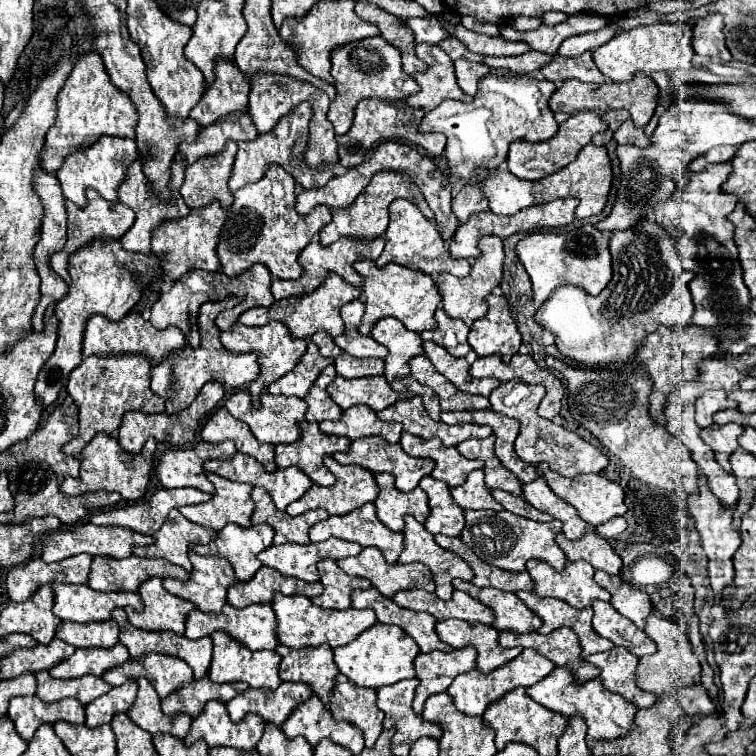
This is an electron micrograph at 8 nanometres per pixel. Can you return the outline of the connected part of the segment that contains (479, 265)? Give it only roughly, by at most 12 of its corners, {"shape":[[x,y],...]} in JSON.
{"shape":[[479,240],[467,278],[439,274],[449,316],[475,322],[503,276],[503,240]]}

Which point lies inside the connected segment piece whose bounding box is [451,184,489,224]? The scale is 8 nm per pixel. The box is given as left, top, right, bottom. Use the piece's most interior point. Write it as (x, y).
(470, 200)

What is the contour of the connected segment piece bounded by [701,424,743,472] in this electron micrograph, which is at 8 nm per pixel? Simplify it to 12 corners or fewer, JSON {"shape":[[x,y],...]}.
{"shape":[[713,424],[701,438],[717,462],[731,472],[729,456],[743,434],[739,424]]}

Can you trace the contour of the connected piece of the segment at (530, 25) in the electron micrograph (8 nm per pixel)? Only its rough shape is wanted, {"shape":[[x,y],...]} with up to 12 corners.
{"shape":[[513,18],[513,28],[535,30],[543,18]]}

